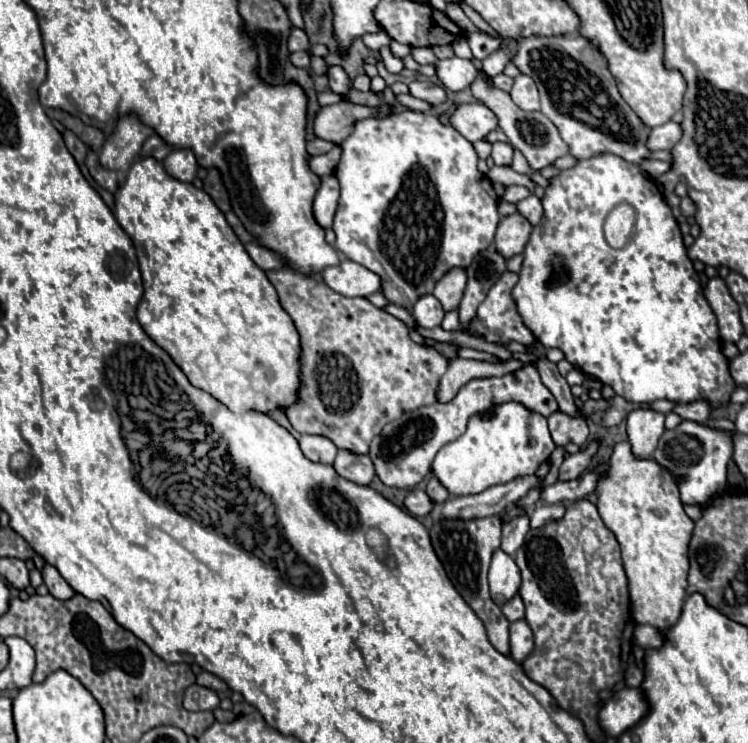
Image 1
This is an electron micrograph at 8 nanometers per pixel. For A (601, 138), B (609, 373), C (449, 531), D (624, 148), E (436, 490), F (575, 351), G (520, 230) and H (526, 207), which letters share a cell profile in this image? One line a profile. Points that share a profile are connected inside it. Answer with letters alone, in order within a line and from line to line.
A D
B F
C
E
G
H

